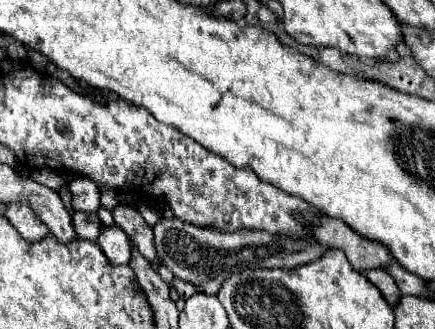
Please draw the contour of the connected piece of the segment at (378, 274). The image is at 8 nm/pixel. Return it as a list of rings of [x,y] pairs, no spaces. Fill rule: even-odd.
[[[372,268],[372,270],[366,270],[366,272],[362,272],[362,274],[382,292],[384,300],[388,302],[388,306],[394,308],[396,302],[398,302],[398,298],[400,298],[400,292],[398,292],[396,282],[386,274],[386,270],[382,270],[382,268]]]

